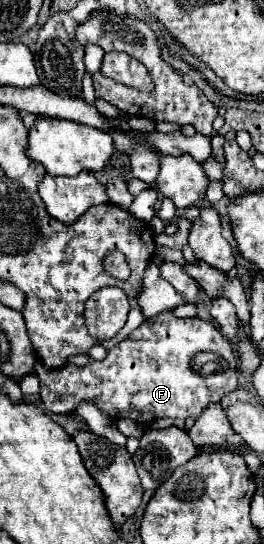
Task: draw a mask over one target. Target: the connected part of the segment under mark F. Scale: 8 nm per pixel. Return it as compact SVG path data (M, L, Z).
M163 312L155 318L145 320L129 338L125 338L119 346L111 348L107 358L101 362L91 362L83 368L65 366L59 372L51 372L41 362L35 366L37 378L41 382L41 400L49 412L69 414L77 408L81 400L93 400L103 412L111 418L131 418L133 422L151 422L155 418L189 418L199 416L201 410L209 402L219 402L227 392L237 388L237 370L235 370L235 354L231 340L211 324L201 318L175 318L171 312Z

